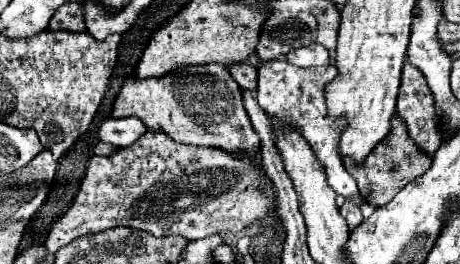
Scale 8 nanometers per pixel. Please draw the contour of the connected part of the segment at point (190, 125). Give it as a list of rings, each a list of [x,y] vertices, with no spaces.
[[[207,64],[185,68],[185,72],[185,76],[177,70],[169,76],[149,80],[135,80],[133,76],[127,78],[113,104],[113,116],[135,116],[147,128],[165,132],[179,144],[223,148],[231,154],[247,152],[247,158],[261,166],[259,136],[255,134],[253,124],[245,112],[241,88],[229,74],[229,68],[221,64]]]

